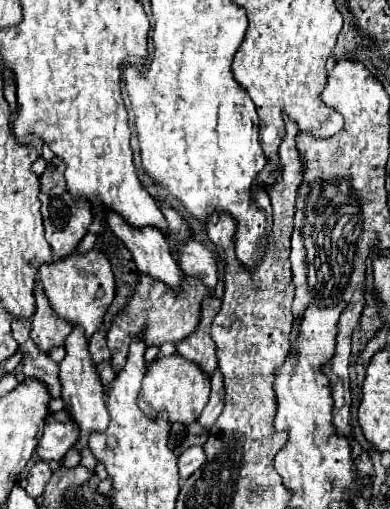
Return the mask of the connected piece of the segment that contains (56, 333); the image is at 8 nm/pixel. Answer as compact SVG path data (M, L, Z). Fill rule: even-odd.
M36 282L34 288L36 294L36 314L32 318L32 330L30 330L30 338L34 340L34 344L38 346L40 352L50 354L52 348L62 346L68 338L68 334L72 332L72 324L66 320L60 320L52 314L50 304L42 292L40 282Z

